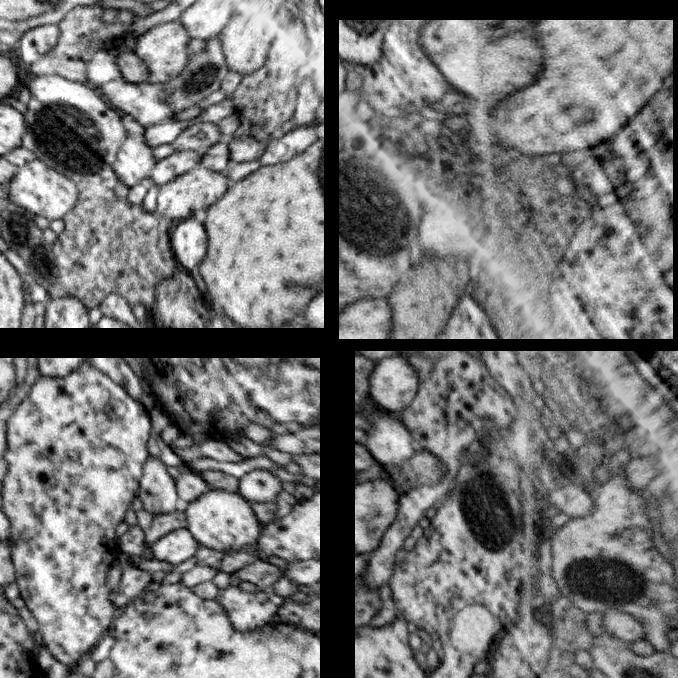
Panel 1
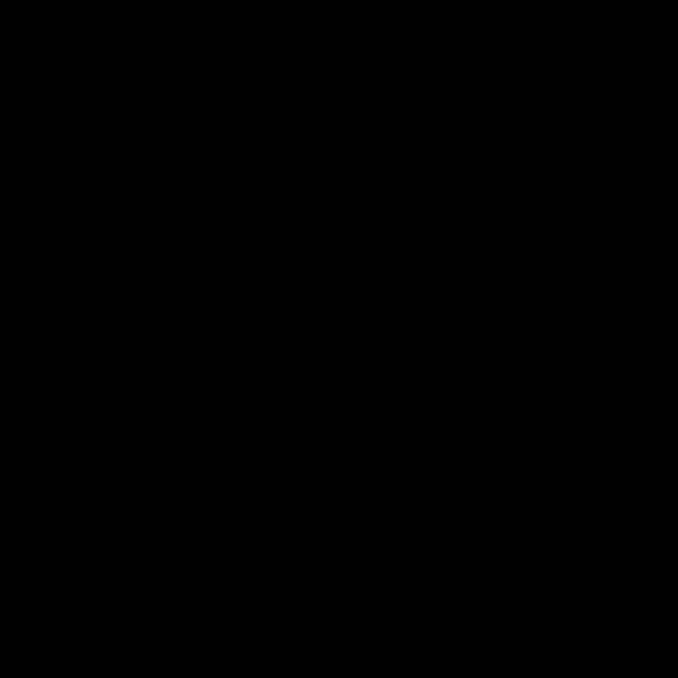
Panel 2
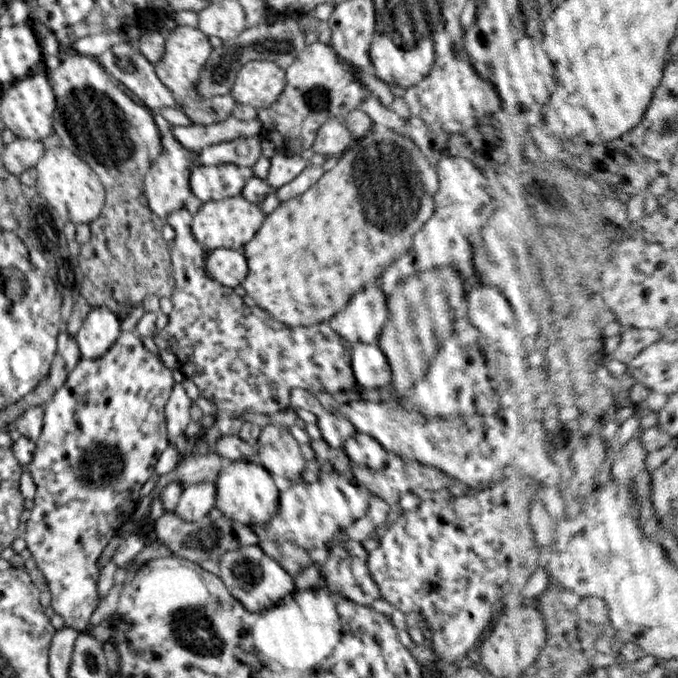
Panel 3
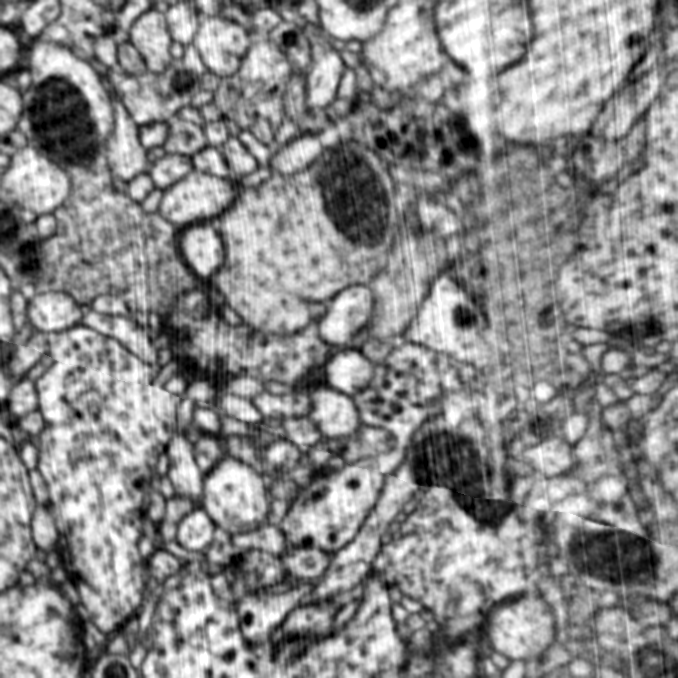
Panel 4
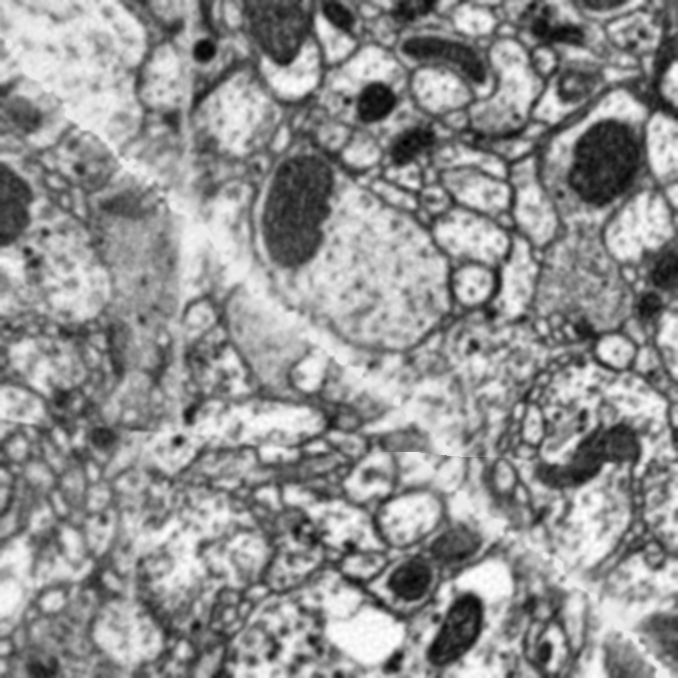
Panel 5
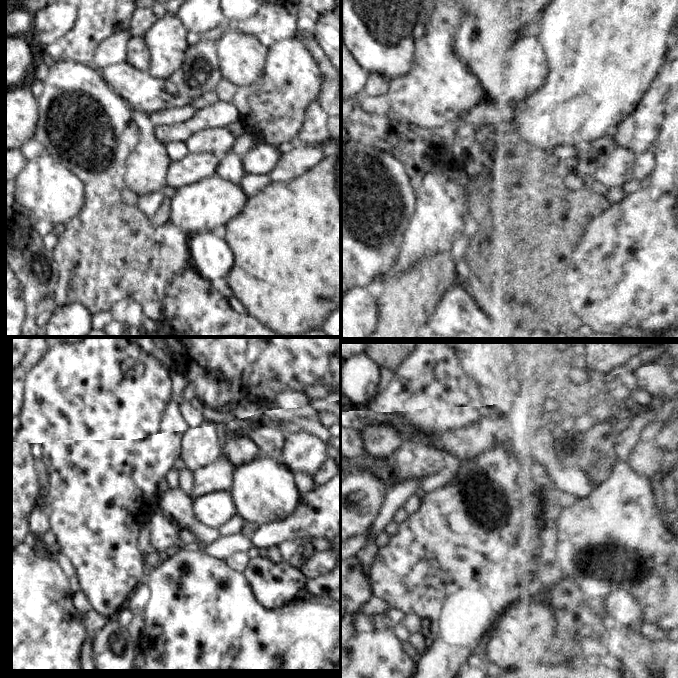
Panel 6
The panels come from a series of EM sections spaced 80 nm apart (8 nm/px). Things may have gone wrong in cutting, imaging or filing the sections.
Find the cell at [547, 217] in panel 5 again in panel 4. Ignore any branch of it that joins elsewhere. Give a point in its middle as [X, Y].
[126, 156]

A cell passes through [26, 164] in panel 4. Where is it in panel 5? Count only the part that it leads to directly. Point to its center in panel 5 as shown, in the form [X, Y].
[643, 226]

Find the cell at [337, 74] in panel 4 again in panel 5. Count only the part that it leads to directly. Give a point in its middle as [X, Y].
[336, 23]

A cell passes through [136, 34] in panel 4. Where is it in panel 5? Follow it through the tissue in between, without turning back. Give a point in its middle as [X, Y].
[518, 86]

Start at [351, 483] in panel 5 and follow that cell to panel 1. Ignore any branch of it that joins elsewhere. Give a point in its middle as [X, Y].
[258, 488]

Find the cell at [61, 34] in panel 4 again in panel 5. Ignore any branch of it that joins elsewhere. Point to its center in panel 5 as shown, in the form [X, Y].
[552, 15]

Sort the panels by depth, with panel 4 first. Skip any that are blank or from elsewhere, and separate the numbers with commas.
4, 1, 6, 3, 5

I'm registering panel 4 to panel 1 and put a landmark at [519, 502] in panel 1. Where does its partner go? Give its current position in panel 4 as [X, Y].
[487, 464]

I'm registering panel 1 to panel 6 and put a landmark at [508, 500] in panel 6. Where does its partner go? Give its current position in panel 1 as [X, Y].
[512, 518]

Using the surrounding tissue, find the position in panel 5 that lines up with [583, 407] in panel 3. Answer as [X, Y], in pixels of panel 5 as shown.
[120, 409]

